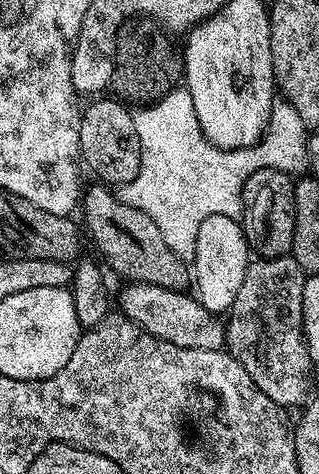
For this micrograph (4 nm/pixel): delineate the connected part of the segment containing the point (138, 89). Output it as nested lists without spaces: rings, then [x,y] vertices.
[[[134,16],[124,21],[120,30],[119,39],[116,41],[116,75],[114,80],[115,95],[125,101],[140,100],[141,105],[147,106],[157,100],[166,98],[166,94],[174,94],[176,88],[181,87],[184,79],[184,62],[181,53],[171,44],[169,33],[165,32],[155,20],[148,16]]]

